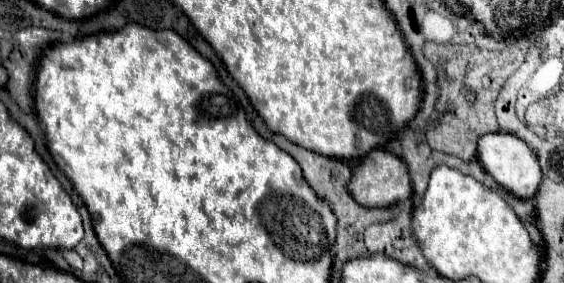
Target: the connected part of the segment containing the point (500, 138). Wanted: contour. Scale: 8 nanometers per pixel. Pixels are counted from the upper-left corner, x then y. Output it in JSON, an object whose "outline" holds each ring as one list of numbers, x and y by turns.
{"outline":[[489,133,483,135,477,143,477,159,483,165,483,169,509,193,513,193,519,199,531,199,541,183,541,169,537,163,535,153,527,147,525,141,511,133]]}

